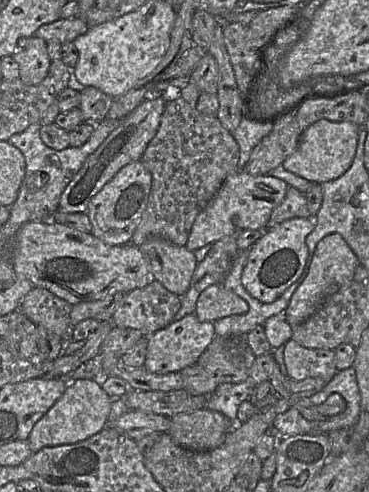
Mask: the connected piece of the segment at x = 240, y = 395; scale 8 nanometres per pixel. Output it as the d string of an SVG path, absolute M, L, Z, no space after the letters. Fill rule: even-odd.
M251 377L237 384L220 384L213 393L207 395L206 409L222 413L234 424L240 405L248 400L256 386Z

